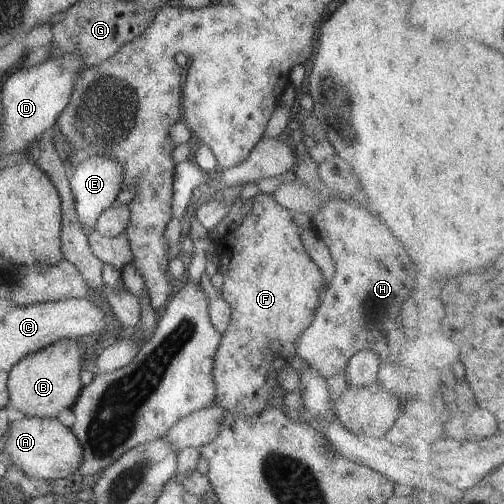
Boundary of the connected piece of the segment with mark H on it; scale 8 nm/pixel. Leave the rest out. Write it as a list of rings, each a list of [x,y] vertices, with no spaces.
[[[343,200],[327,201],[313,216],[310,216],[312,228],[321,242],[327,246],[334,270],[314,312],[311,324],[300,337],[297,337],[296,354],[325,380],[344,370],[348,360],[356,352],[373,352],[380,360],[380,364],[394,363],[398,360],[395,334],[397,324],[393,320],[408,311],[402,306],[402,302],[408,301],[407,295],[412,291],[414,284],[409,276],[407,256],[401,256],[401,246],[395,242],[393,234],[383,224],[377,224],[373,216],[369,216],[365,207],[366,205],[343,202]]]

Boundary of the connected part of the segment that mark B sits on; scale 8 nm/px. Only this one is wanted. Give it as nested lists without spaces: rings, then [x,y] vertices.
[[[65,337],[22,356],[6,378],[8,404],[27,417],[55,419],[59,410],[71,408],[83,387],[79,371],[83,369],[85,348],[78,338]]]

